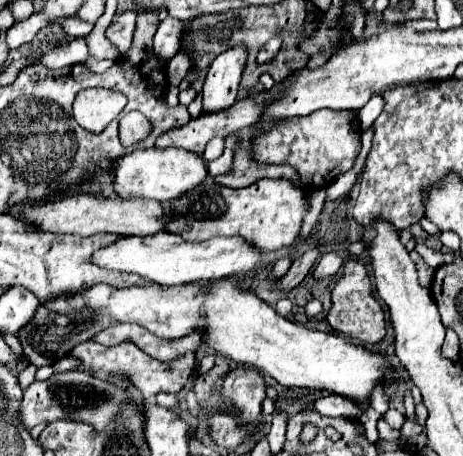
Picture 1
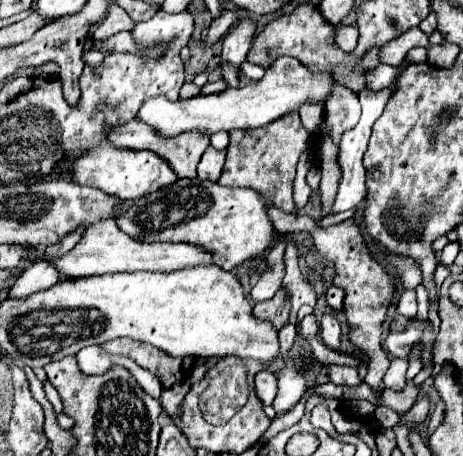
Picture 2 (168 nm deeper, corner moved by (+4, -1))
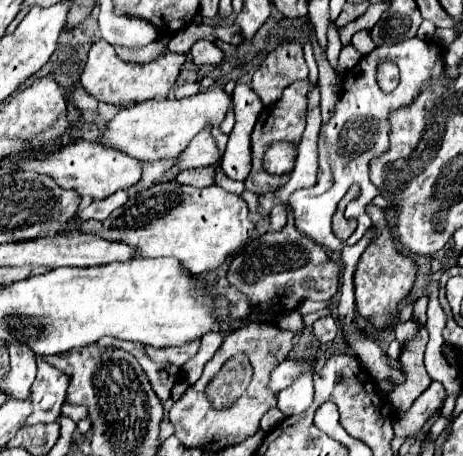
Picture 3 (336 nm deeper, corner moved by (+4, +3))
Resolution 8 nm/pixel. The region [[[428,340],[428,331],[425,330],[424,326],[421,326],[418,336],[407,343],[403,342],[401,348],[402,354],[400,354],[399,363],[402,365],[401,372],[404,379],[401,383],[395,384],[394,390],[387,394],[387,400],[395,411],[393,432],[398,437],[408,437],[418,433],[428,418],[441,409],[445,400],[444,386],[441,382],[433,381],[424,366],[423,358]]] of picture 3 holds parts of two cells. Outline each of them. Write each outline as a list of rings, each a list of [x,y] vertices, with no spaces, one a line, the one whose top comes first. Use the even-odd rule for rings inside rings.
[[[421,326],[415,339],[407,343],[403,342],[399,363],[402,365],[401,372],[404,379],[401,383],[395,384],[394,390],[387,394],[387,400],[395,413],[409,410],[414,400],[417,400],[433,381],[423,361],[428,340],[428,331]]]
[[[432,381],[428,388],[420,395],[417,400],[414,400],[411,408],[403,413],[395,413],[393,423],[393,432],[395,436],[408,437],[418,433],[420,427],[425,422],[441,409],[445,400],[445,390],[441,382]]]

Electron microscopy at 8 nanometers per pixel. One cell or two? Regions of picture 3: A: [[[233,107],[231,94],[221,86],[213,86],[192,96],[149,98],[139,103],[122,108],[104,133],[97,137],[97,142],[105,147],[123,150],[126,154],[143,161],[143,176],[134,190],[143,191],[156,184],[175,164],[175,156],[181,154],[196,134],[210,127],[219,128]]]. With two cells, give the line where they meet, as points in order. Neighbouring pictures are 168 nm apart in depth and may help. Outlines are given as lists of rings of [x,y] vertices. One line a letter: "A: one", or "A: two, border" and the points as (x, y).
A: two, border (174, 158), (158, 159), (143, 161)

